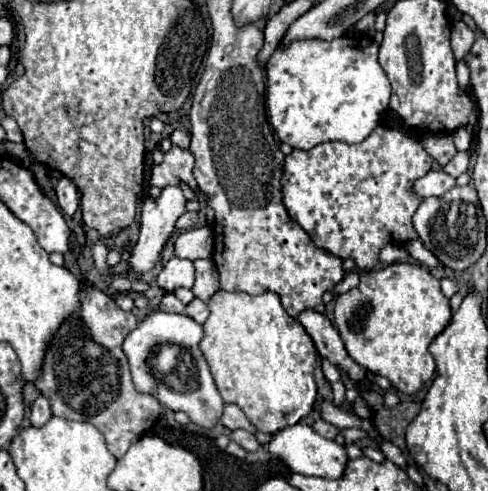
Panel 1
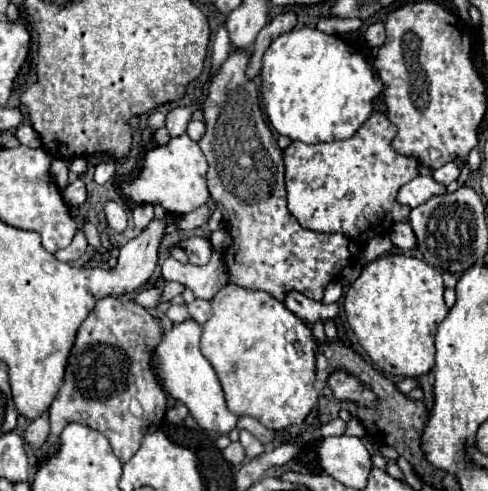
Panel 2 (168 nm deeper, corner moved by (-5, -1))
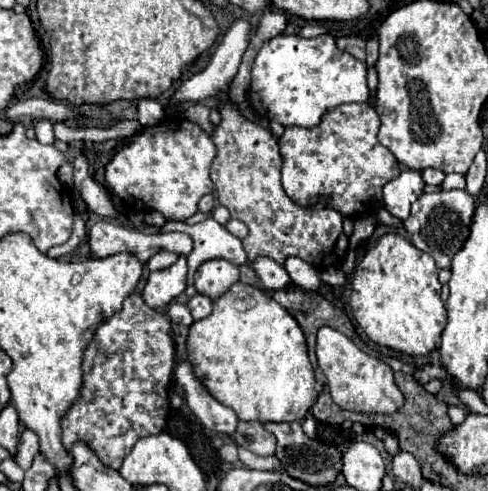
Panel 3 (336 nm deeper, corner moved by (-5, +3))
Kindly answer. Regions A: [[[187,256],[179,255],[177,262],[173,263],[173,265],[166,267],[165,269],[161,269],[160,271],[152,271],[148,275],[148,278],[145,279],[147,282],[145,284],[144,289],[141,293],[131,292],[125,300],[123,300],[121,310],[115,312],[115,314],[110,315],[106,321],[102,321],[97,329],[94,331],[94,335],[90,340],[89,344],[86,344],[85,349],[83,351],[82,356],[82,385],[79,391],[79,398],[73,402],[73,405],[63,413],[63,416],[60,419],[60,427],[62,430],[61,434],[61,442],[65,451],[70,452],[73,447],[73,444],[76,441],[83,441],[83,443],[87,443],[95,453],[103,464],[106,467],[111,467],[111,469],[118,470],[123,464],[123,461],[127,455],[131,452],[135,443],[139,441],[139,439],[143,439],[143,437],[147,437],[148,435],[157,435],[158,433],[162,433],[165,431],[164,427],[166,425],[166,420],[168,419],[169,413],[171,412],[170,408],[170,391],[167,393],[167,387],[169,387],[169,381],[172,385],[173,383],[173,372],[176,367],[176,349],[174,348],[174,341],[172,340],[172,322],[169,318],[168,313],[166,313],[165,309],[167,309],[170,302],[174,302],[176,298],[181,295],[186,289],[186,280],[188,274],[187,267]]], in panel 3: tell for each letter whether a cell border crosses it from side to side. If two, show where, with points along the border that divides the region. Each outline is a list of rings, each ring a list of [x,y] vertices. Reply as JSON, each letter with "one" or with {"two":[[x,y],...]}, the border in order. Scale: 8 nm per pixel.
{"A":{"two":[[141,293],[146,304],[155,309],[160,308],[162,310]]}}

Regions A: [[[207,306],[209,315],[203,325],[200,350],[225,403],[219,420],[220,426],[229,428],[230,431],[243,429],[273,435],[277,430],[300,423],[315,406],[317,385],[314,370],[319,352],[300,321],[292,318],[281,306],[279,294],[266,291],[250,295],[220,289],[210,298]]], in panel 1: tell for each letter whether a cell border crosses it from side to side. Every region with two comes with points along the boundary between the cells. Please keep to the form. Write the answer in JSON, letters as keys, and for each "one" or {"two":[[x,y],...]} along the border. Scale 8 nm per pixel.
{"A":{"two":[[225,403],[233,403],[257,430]]}}

